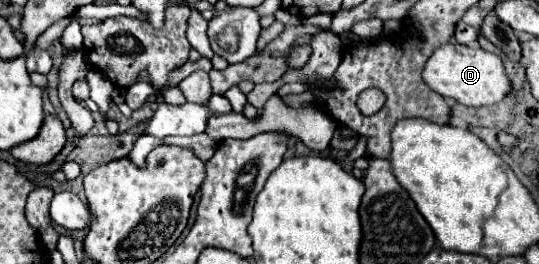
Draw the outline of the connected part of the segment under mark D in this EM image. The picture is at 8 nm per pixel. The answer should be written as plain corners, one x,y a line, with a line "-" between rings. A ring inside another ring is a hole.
445,44
443,48
435,50
435,54
425,64
423,80
429,84
431,90
441,94
443,98
453,98
459,104
475,108
497,104
511,92
511,80
505,74
499,56
483,48
461,44

